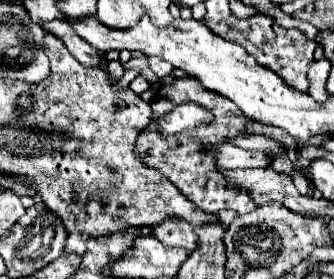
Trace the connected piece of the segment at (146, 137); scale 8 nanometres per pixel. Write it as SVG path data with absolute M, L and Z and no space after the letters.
M184 77L184 79L176 79L172 81L168 87L164 85L164 93L168 93L168 97L178 103L178 101L194 101L200 105L206 105L212 113L214 113L214 123L210 125L200 125L194 129L194 133L186 131L182 135L174 135L174 137L160 137L156 133L154 123L138 135L136 141L136 153L140 157L140 161L148 167L156 167L162 175L166 175L182 193L186 193L186 197L190 201L194 201L194 205L204 207L208 213L218 213L220 209L232 209L236 213L250 213L256 209L254 199L244 191L244 189L228 189L228 177L224 175L224 171L216 165L216 153L218 147L224 143L224 139L240 135L240 133L248 133L246 125L248 119L244 117L244 113L228 99L216 95L216 105L212 105L214 101L208 99L208 91L202 89L202 85L198 87L198 81L194 81L194 77Z

